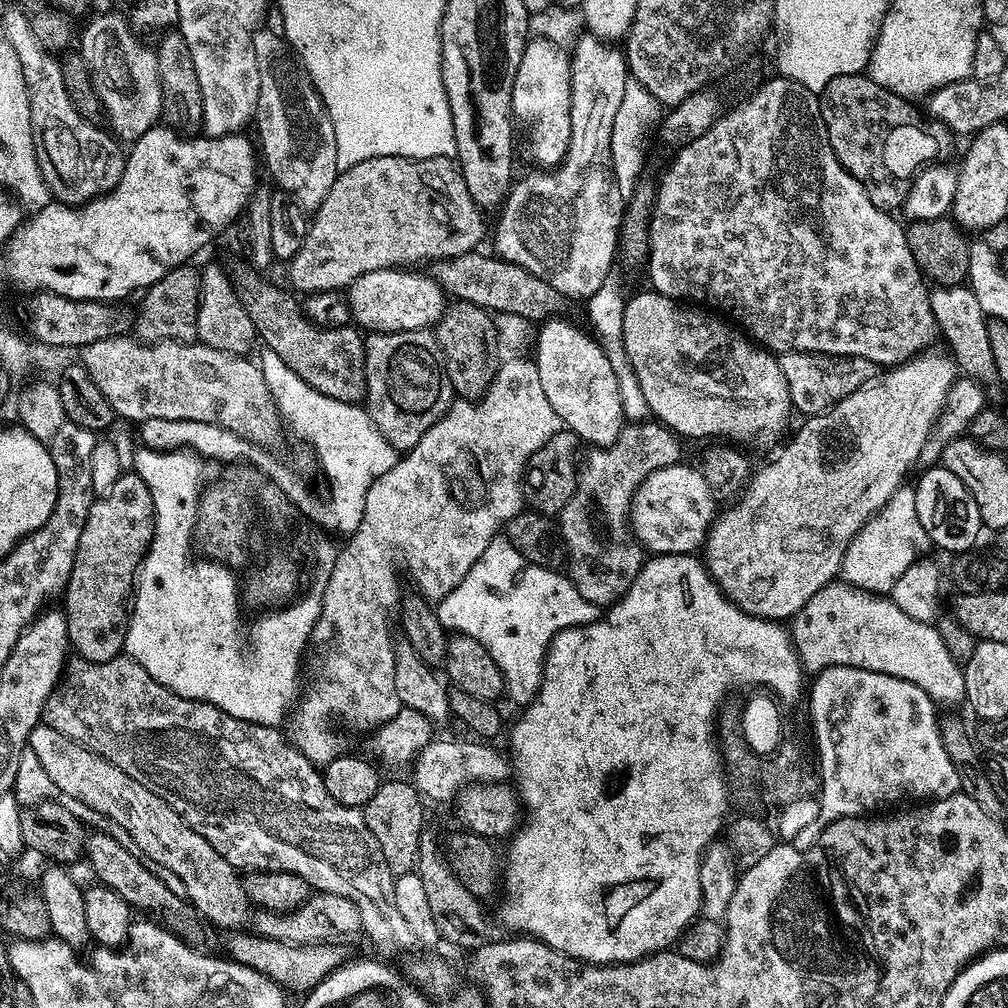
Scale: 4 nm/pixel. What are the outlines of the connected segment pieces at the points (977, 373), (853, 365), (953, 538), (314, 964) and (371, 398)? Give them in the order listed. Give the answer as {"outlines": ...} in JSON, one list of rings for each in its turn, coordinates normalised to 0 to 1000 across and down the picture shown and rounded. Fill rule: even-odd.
{"outlines":[[[[956,282],[942,286],[930,285],[924,289],[923,296],[930,326],[936,337],[938,335],[940,339],[942,345],[940,347],[949,361],[949,366],[969,379],[985,380],[989,374],[986,352],[980,336],[980,314],[971,303],[970,296],[963,285]]],[[[780,349],[773,354],[774,366],[784,387],[786,404],[799,414],[813,413],[835,395],[847,391],[851,383],[871,371],[871,362],[850,353],[819,353],[809,349]]],[[[925,462],[917,468],[908,481],[908,498],[922,537],[928,543],[930,541],[940,547],[940,550],[963,547],[969,541],[967,538],[976,524],[965,491],[948,470],[935,462]]],[[[230,923],[225,926],[225,947],[235,956],[256,962],[260,967],[267,968],[279,980],[287,985],[305,986],[314,980],[326,966],[342,955],[343,949],[325,935],[295,936],[285,933],[275,933],[267,927],[253,929],[250,925]]],[[[415,326],[370,329],[361,339],[361,358],[364,411],[394,449],[405,448],[415,442],[419,431],[437,417],[450,396],[438,354],[431,344],[430,330]]]]}

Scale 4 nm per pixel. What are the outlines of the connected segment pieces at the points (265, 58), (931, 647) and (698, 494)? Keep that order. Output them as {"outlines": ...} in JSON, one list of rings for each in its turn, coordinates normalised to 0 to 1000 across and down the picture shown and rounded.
{"outlines":[[[[259,30],[252,38],[252,54],[256,62],[256,105],[252,128],[262,146],[260,163],[274,178],[273,186],[285,190],[303,211],[313,211],[313,205],[327,192],[335,174],[331,125],[321,99],[315,93],[304,65],[277,31]]],[[[826,577],[820,579],[815,585],[812,585],[812,589],[808,589],[808,593],[804,593],[804,597],[800,597],[800,601],[796,601],[796,605],[785,612],[784,615],[784,635],[790,644],[790,650],[797,662],[803,668],[811,669],[821,662],[849,662],[859,666],[869,666],[871,669],[885,670],[887,673],[898,674],[899,677],[909,678],[915,685],[922,689],[925,695],[934,698],[948,698],[957,693],[956,689],[956,664],[951,658],[948,658],[938,645],[938,641],[932,631],[932,626],[928,618],[919,616],[905,615],[891,603],[891,601],[880,590],[870,589],[868,587],[860,587],[854,583],[848,583],[846,579],[840,577]]],[[[672,458],[649,466],[649,470],[645,470],[635,479],[627,494],[627,501],[623,506],[625,527],[635,537],[635,543],[644,549],[657,552],[668,552],[674,548],[689,549],[697,541],[707,515],[711,511],[712,503],[710,504],[709,498],[706,497],[708,489],[700,478],[700,474],[696,474],[693,463],[687,461],[686,464],[685,461],[679,459]]]]}

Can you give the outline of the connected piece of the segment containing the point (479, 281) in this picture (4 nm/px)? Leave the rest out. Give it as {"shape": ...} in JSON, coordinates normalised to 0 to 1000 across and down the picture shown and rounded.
{"shape":[[[469,248],[457,254],[441,254],[438,258],[428,259],[427,275],[445,295],[473,302],[488,312],[505,310],[529,319],[564,313],[563,310],[569,305],[568,299],[562,292],[550,288],[546,280],[526,272],[526,268],[518,264],[497,258],[491,252],[479,254],[478,251]]]}

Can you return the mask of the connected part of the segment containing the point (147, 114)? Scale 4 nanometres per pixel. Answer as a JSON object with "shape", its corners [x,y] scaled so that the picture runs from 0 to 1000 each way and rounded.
{"shape":[[[117,12],[103,14],[89,21],[84,26],[83,33],[80,36],[78,33],[77,44],[78,40],[78,55],[87,68],[88,75],[91,76],[102,114],[105,119],[107,115],[108,121],[111,122],[110,130],[120,140],[136,139],[160,118],[161,89],[154,51],[150,47],[142,48],[139,45],[140,37]]]}

